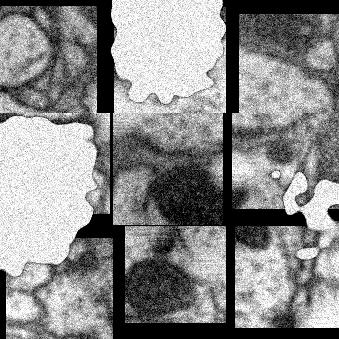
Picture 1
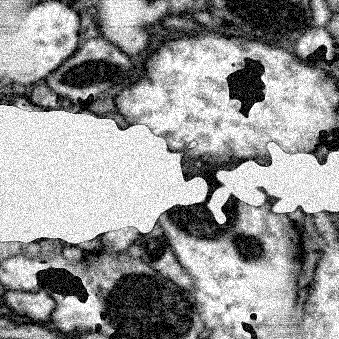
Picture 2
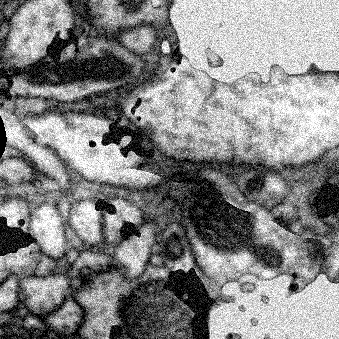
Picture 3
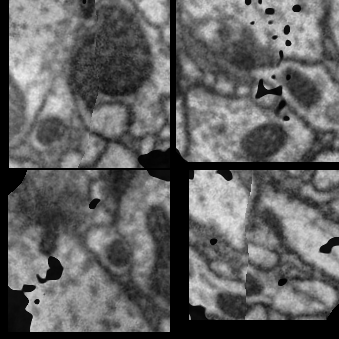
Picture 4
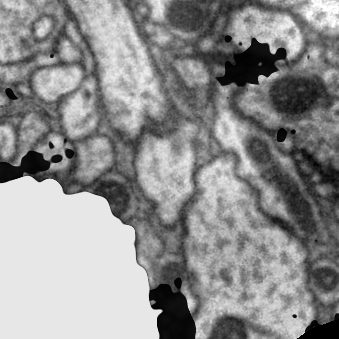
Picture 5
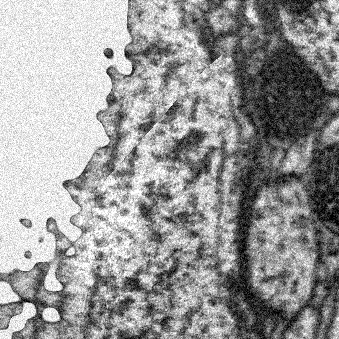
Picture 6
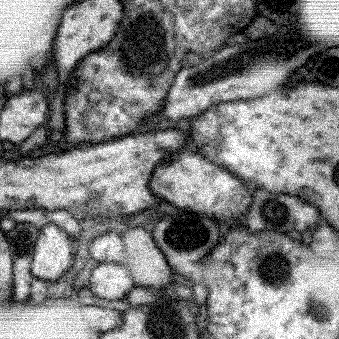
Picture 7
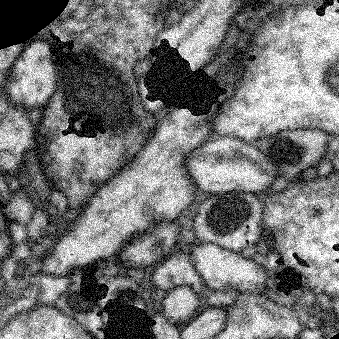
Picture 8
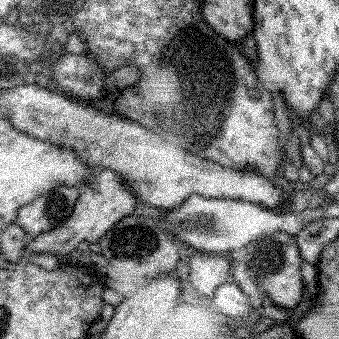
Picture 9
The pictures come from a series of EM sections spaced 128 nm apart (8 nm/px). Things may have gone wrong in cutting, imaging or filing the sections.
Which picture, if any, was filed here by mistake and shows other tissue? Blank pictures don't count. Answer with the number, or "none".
6

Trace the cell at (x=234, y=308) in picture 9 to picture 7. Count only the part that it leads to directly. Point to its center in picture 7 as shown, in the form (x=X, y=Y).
(x=109, y=282)

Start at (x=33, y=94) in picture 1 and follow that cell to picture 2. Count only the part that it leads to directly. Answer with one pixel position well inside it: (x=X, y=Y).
(x=42, y=97)

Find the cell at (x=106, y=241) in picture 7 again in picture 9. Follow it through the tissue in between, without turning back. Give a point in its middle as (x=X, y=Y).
(x=205, y=273)

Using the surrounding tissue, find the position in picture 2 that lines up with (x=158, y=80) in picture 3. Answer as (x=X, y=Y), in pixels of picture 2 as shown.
(x=173, y=86)

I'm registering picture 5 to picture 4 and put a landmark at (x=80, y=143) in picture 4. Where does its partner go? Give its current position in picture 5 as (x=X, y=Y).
(x=88, y=164)

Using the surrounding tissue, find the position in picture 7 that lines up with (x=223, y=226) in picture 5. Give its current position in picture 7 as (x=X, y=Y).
(x=241, y=140)

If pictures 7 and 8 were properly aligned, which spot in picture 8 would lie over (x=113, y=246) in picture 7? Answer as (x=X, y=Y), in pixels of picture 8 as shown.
(x=160, y=264)

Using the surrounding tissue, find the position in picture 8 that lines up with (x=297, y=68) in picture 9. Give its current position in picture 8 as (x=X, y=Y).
(x=7, y=148)

